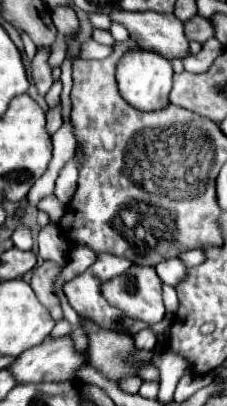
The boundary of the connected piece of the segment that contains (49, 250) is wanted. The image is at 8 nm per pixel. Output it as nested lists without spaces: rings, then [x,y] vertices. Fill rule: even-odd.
[[[49,222],[41,228],[37,236],[37,256],[41,260],[55,260],[65,262],[67,258],[67,238],[63,238],[57,224]]]

